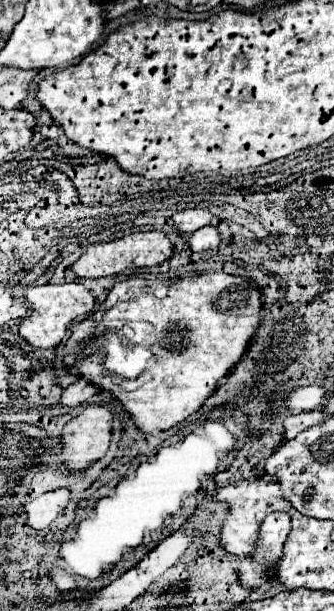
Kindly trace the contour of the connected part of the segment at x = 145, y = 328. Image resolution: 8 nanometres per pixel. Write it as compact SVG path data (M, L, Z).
M216 272L180 278L178 282L132 276L114 284L96 312L70 326L72 336L64 344L64 364L68 368L78 368L80 376L112 392L142 432L158 434L186 420L212 396L220 380L244 356L248 342L258 330L260 312L260 290L252 280L242 276Z

